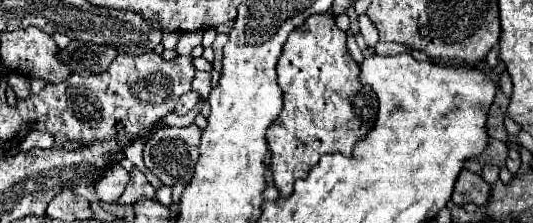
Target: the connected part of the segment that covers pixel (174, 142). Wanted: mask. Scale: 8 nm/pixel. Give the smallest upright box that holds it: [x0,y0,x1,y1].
[143,124,201,186]

